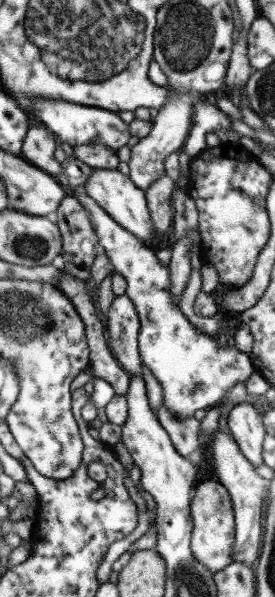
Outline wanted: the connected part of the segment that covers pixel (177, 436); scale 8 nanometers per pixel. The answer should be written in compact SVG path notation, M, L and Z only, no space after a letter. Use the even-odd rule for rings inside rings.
M163 403L156 409L157 420L160 427L166 430L170 443L172 443L176 453L180 457L187 458L189 454L198 448L198 428L199 421L194 417L188 419L176 419L172 417Z

